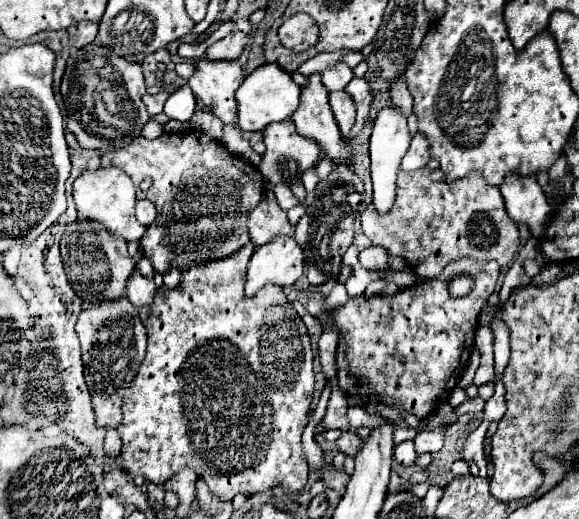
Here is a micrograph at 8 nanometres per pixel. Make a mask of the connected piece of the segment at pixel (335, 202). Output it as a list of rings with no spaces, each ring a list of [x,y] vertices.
[[[340,167],[318,183],[312,205],[308,205],[304,217],[296,225],[294,239],[304,249],[306,269],[316,269],[326,277],[336,277],[342,265],[342,257],[354,237],[354,219],[364,195],[364,183],[352,173],[352,169]]]

